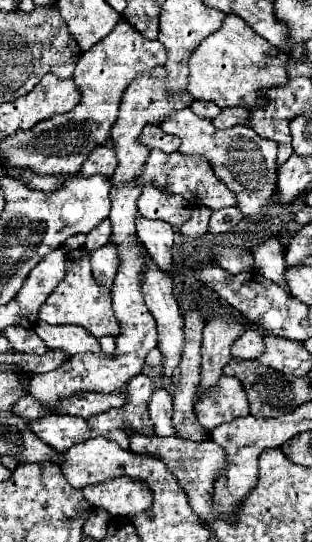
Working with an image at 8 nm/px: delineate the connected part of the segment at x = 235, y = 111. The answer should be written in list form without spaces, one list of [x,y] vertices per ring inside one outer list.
[[[232,107],[232,109],[224,109],[216,119],[212,119],[212,123],[218,129],[228,129],[228,127],[234,127],[234,125],[246,125],[246,119],[250,119],[248,109]]]

